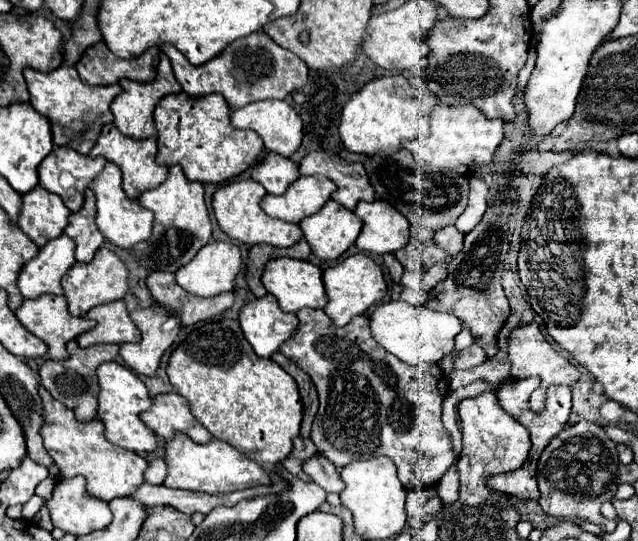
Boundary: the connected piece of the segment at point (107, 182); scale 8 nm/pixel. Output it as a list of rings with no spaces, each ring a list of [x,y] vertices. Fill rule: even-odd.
[[[106,163],[104,171],[92,181],[92,191],[96,193],[96,225],[100,229],[100,233],[116,247],[120,249],[132,249],[134,245],[146,241],[152,235],[152,223],[154,223],[154,215],[144,209],[136,199],[126,197],[126,193],[122,191],[122,173],[114,163]]]

